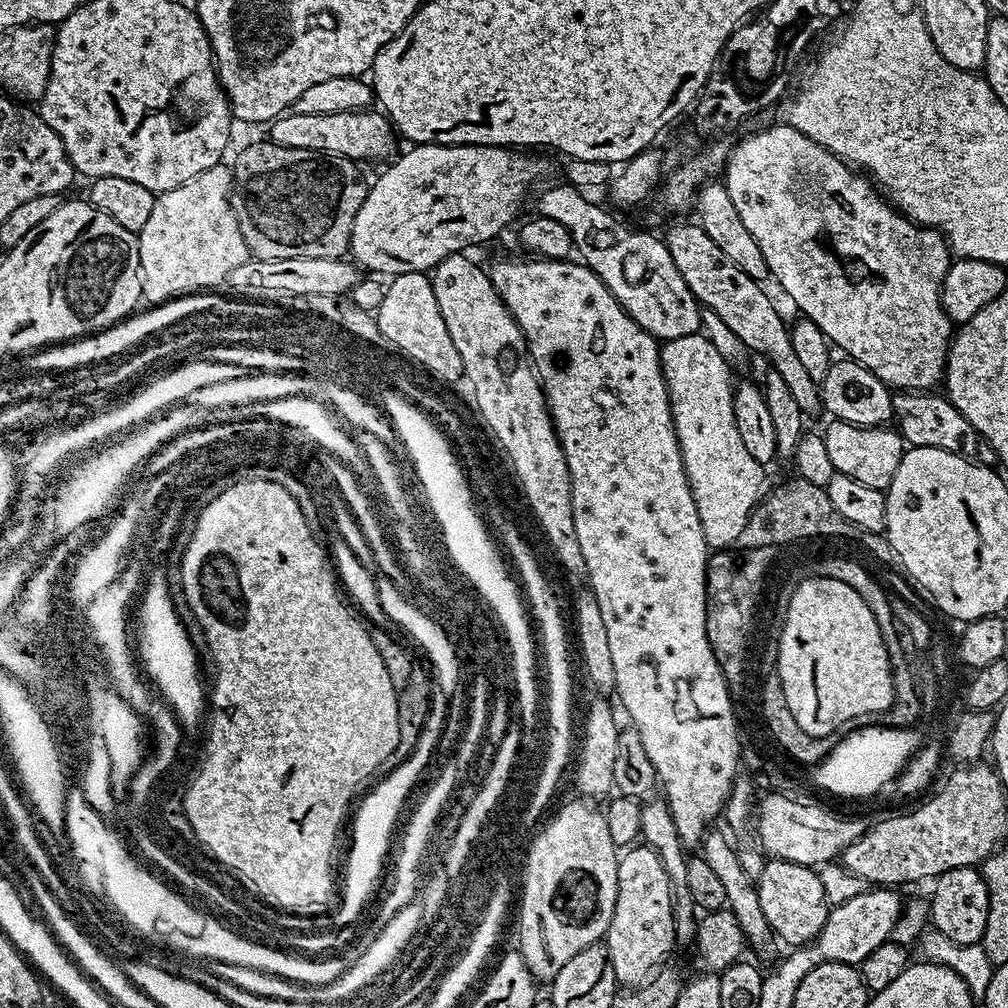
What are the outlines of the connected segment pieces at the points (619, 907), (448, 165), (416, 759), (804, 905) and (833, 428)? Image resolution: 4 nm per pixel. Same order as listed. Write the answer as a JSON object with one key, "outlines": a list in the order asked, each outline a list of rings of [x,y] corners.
{"outlines":[[[[632,846],[625,852],[628,853],[619,857],[618,898],[606,943],[617,985],[639,986],[667,961],[664,959],[671,954],[672,944],[677,943],[676,910],[670,878],[666,878],[656,851],[647,846]]],[[[417,144],[409,149],[409,152],[401,151],[387,165],[389,168],[376,181],[371,181],[368,196],[358,210],[358,218],[354,218],[351,259],[361,269],[384,278],[407,272],[431,273],[446,257],[494,239],[507,224],[517,223],[516,215],[523,210],[528,191],[548,172],[548,164],[542,157],[527,156],[524,153],[527,151],[512,146]]],[[[433,687],[430,694],[430,714],[426,718],[426,726],[417,738],[413,752],[398,767],[383,778],[375,781],[376,789],[365,798],[356,812],[356,821],[352,824],[352,849],[348,852],[348,869],[344,872],[344,897],[340,900],[340,909],[334,912],[334,920],[350,923],[360,903],[372,900],[372,891],[376,888],[376,879],[384,868],[384,855],[388,852],[388,839],[392,836],[392,827],[400,816],[400,807],[404,799],[412,792],[416,779],[424,772],[424,767],[432,760],[436,747],[440,744],[440,735],[444,732],[444,723],[449,723],[449,703],[443,698],[443,692]]],[[[769,859],[760,880],[756,881],[756,889],[762,914],[766,914],[766,922],[770,922],[773,933],[779,939],[781,936],[788,946],[809,944],[826,926],[830,911],[828,890],[823,888],[820,873],[815,867]]],[[[832,420],[829,425],[828,429],[823,429],[822,435],[830,462],[834,462],[834,470],[866,486],[887,490],[894,478],[894,470],[898,470],[898,462],[902,462],[906,451],[905,440],[899,431],[892,426],[863,428],[845,420]]]]}

